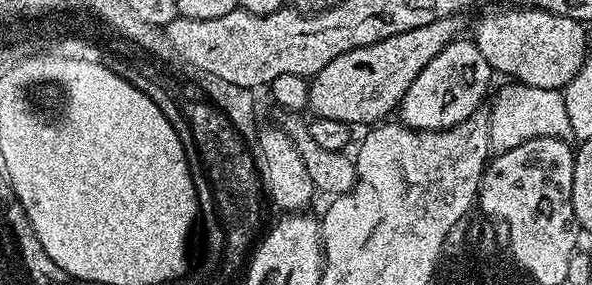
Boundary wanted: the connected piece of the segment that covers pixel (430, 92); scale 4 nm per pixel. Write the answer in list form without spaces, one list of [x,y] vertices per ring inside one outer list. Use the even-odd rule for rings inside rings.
[[[460,36],[454,42],[450,42],[444,50],[437,52],[429,64],[425,64],[423,71],[413,80],[413,84],[405,92],[403,101],[398,107],[397,114],[400,114],[402,125],[410,126],[413,130],[449,130],[451,127],[461,124],[467,118],[473,117],[475,111],[484,105],[483,97],[491,86],[493,71],[491,66],[481,56],[477,44],[473,40],[465,40]]]

